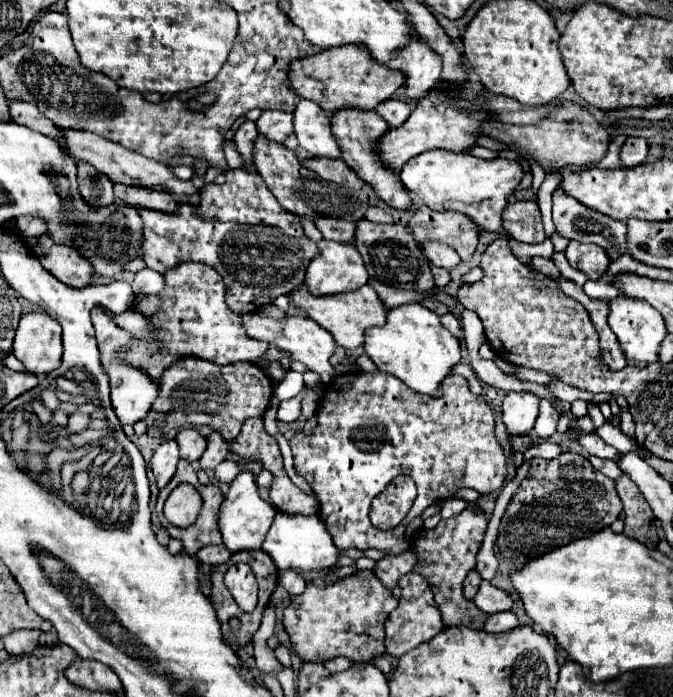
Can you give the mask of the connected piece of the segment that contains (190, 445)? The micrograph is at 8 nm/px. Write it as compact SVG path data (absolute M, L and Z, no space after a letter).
M182 429L176 441L180 445L180 457L186 461L200 459L206 449L206 437L202 437L196 429Z

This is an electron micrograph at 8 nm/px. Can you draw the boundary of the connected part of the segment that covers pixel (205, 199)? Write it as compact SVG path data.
M246 169L226 171L226 183L222 185L206 183L200 191L198 205L184 203L180 205L178 213L154 213L150 209L142 209L140 215L144 219L142 249L146 266L162 275L184 261L200 261L216 267L226 285L226 303L230 311L238 315L254 313L262 305L272 303L276 297L294 291L302 283L308 263L318 255L318 247L316 243L310 247L310 239L304 235L298 215L286 213L262 177L252 175Z

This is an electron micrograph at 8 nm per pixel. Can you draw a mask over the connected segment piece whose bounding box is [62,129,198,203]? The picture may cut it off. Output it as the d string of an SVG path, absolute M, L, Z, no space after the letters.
M62 129L62 135L64 135L64 141L66 141L66 147L68 147L68 153L74 157L74 159L82 159L86 163L90 163L92 167L96 167L100 173L108 175L114 183L126 183L126 185L142 185L142 187L152 187L152 189L164 189L164 191L170 191L178 201L186 201L186 197L192 195L192 203L196 203L196 195L198 195L198 189L192 185L192 181L180 181L172 175L170 167L154 161L154 159L148 159L148 157L142 157L130 149L124 149L122 145L118 143L112 143L100 135L94 135L94 133L88 133L88 131L74 131L74 129Z

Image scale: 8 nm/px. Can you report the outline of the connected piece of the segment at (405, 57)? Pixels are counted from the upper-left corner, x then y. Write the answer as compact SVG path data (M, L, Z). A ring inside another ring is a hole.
M412 33L406 47L402 47L398 55L388 61L388 67L406 75L406 97L420 99L436 85L442 73L442 57L438 57L438 53L434 53L416 33Z

